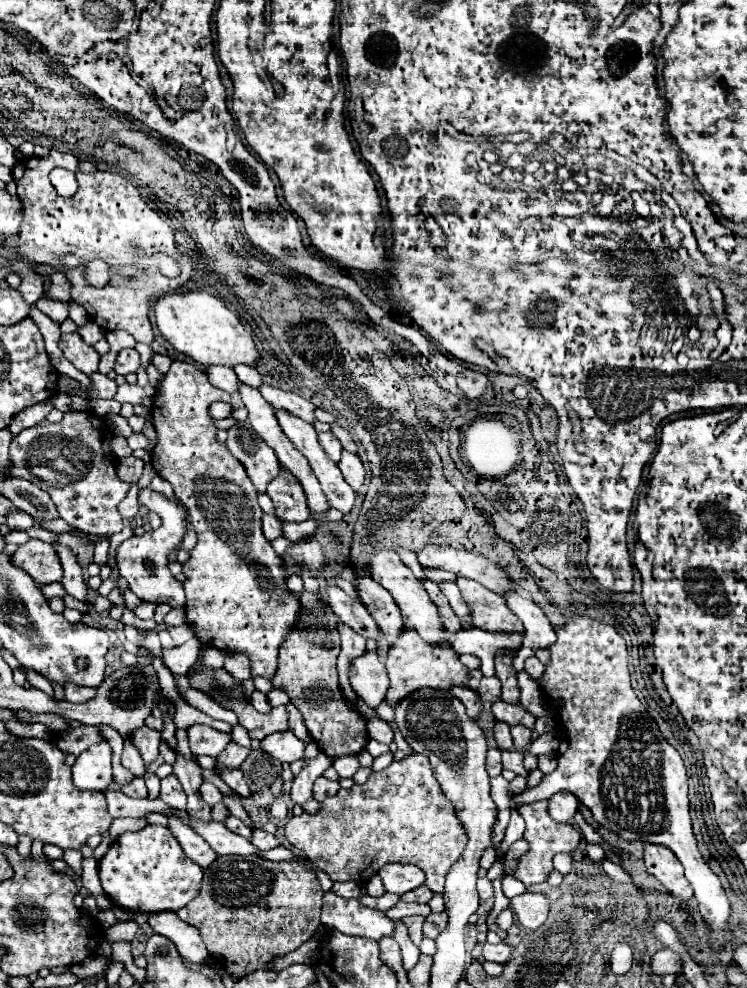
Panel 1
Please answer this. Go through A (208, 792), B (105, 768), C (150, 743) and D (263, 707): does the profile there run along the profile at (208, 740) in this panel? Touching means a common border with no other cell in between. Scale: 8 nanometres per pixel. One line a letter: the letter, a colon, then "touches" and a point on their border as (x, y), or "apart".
A: apart
B: apart
C: apart
D: apart

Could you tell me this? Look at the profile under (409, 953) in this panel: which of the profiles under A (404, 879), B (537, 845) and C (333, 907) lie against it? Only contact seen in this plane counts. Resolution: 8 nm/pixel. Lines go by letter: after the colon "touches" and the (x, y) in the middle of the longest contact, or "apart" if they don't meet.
A: apart
B: apart
C: touches (395, 930)

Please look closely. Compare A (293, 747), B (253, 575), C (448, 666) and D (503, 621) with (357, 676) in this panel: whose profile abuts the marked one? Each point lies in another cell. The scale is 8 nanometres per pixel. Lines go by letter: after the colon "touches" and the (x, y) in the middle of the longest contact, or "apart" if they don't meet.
A: apart
B: apart
C: touches (388, 678)
D: apart

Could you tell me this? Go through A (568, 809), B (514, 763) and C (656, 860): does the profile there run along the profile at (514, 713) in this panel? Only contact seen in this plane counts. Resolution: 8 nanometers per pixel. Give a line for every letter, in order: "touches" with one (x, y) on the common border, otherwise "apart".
A: apart
B: apart
C: apart

